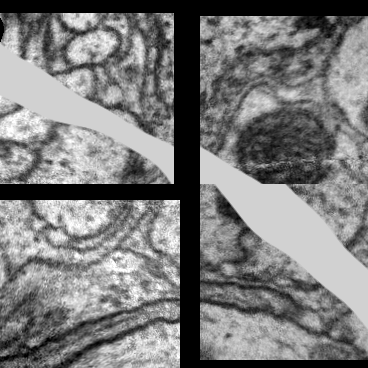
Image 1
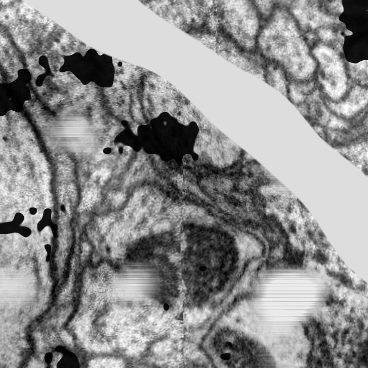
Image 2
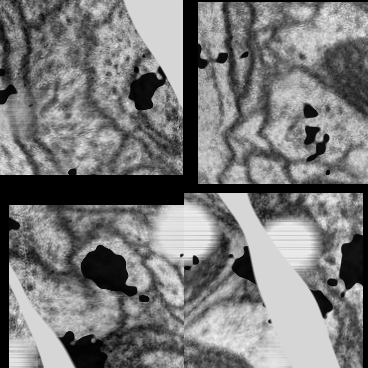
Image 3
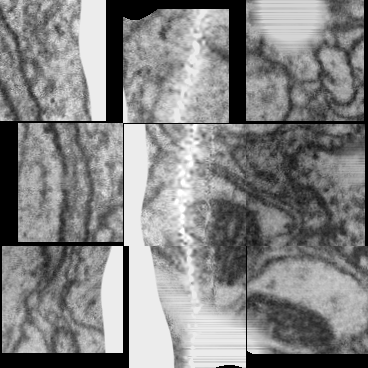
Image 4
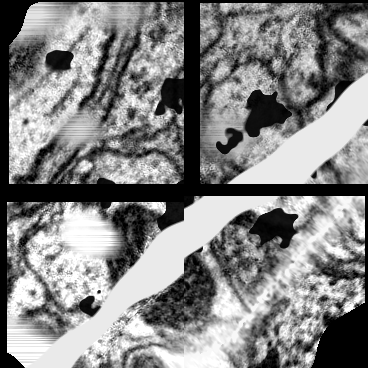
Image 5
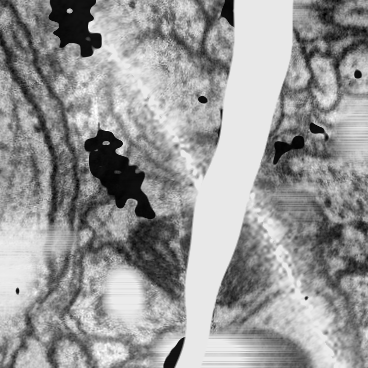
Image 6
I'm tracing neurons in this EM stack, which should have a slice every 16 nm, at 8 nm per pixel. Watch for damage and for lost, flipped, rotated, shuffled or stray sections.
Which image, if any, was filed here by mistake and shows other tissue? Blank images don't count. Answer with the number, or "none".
none

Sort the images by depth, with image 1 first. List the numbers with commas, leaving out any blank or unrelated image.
1, 5, 4, 6, 2, 3

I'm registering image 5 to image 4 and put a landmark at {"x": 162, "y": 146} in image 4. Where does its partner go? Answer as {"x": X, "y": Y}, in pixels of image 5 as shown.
{"x": 175, "y": 118}

